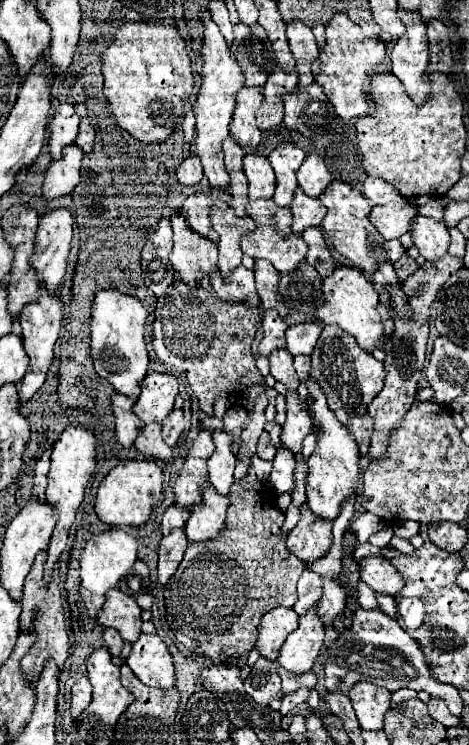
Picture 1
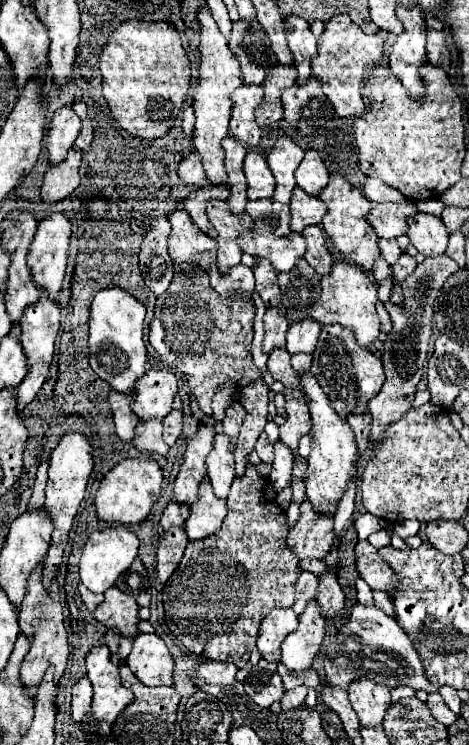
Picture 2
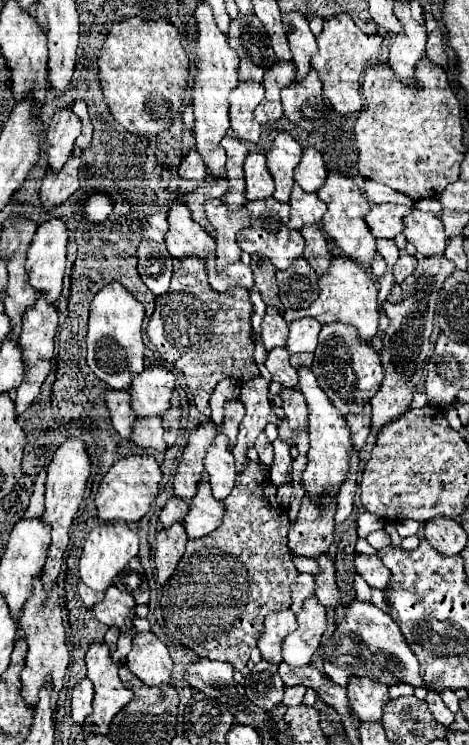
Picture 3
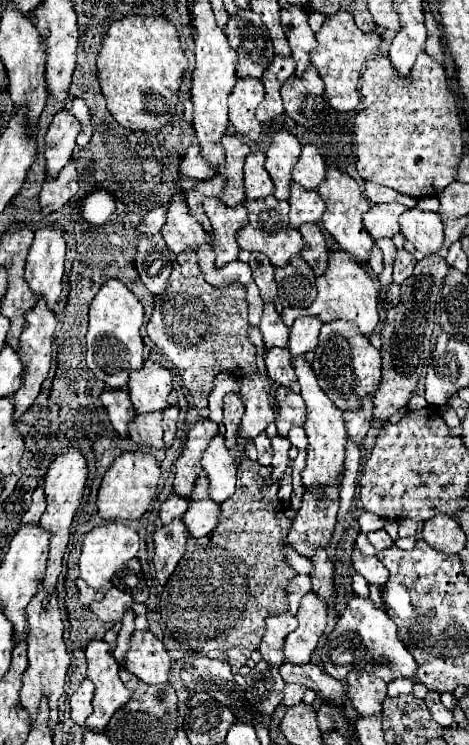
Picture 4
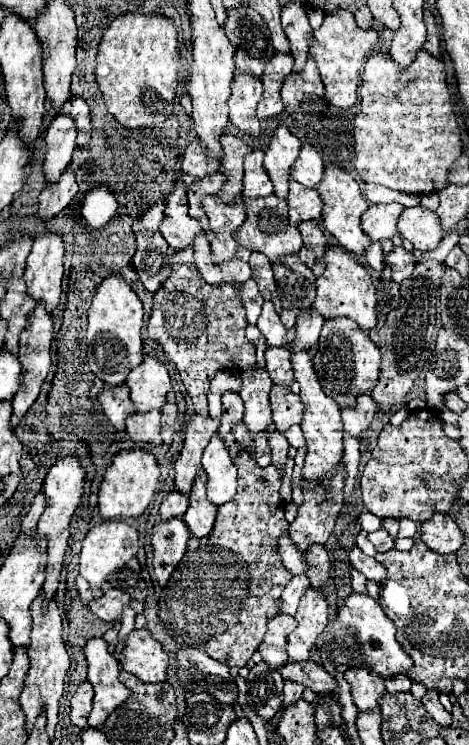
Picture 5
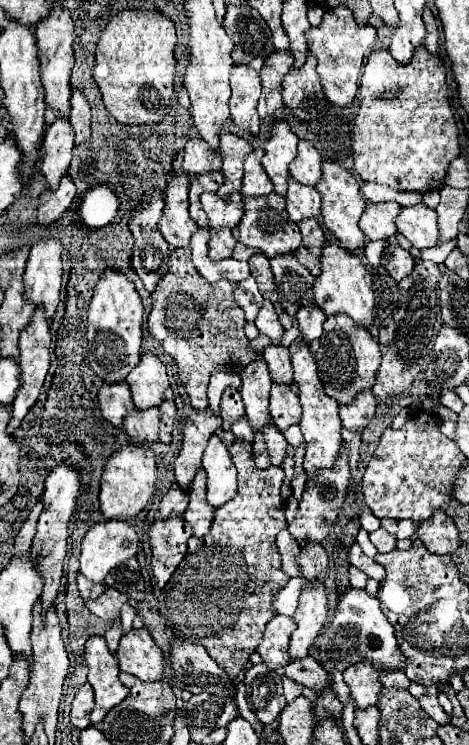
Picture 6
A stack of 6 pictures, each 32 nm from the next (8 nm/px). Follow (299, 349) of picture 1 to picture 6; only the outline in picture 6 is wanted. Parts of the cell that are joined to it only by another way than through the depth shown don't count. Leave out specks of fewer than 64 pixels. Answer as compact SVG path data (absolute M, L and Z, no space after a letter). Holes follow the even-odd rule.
M312 302L312 304L302 306L298 310L296 320L298 320L300 332L304 334L304 342L310 344L312 340L318 340L322 336L322 324L326 320L326 314L320 312L320 308L316 306L316 302Z

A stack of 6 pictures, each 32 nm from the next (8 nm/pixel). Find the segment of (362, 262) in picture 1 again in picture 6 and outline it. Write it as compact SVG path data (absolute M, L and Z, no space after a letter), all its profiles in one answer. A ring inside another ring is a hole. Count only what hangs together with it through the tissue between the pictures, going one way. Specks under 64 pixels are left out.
M322 162L322 178L314 188L322 194L322 220L326 228L340 240L346 250L356 252L364 248L366 238L358 228L358 220L366 208L366 200L360 194L360 184L354 174L336 162Z

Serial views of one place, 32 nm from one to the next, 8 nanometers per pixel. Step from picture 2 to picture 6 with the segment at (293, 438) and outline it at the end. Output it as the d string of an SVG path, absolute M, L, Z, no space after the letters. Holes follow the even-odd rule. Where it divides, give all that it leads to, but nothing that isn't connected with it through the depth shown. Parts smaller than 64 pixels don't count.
M272 382L270 390L270 414L280 432L300 422L300 400L292 386Z

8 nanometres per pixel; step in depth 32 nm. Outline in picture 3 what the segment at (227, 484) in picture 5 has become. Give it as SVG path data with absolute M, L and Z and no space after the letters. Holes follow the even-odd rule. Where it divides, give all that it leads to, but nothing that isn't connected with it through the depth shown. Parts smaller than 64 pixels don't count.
M218 434L208 448L204 456L204 470L210 476L212 496L216 500L224 500L236 482L236 468L234 468L234 456L228 448L228 438L224 434Z

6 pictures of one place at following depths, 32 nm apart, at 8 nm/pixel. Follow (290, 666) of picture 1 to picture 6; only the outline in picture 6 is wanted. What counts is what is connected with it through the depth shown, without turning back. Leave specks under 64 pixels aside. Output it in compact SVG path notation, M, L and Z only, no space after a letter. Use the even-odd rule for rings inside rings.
M316 578L314 582L306 580L298 598L298 608L292 620L298 624L298 628L292 632L290 640L290 656L304 658L308 654L308 648L314 644L314 638L326 624L326 590L324 584Z

